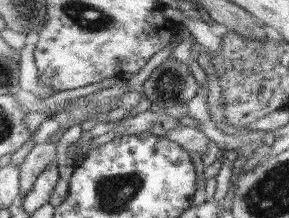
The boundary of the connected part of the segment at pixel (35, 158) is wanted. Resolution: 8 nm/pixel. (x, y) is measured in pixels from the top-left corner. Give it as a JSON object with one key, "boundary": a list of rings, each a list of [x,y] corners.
{"boundary":[[[47,141],[46,143],[35,143],[32,150],[25,157],[24,162],[19,166],[21,177],[20,191],[22,197],[33,188],[34,182],[43,170],[56,159],[56,147],[58,141]]]}

